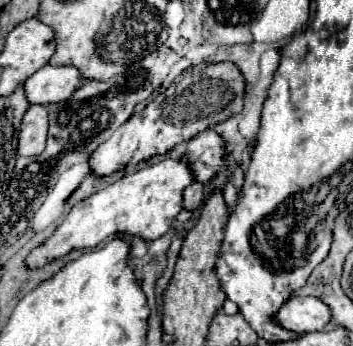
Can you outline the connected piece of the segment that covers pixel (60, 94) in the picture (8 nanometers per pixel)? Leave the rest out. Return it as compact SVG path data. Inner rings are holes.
M43 66L29 80L25 80L25 96L29 104L51 104L67 100L81 84L77 68Z

